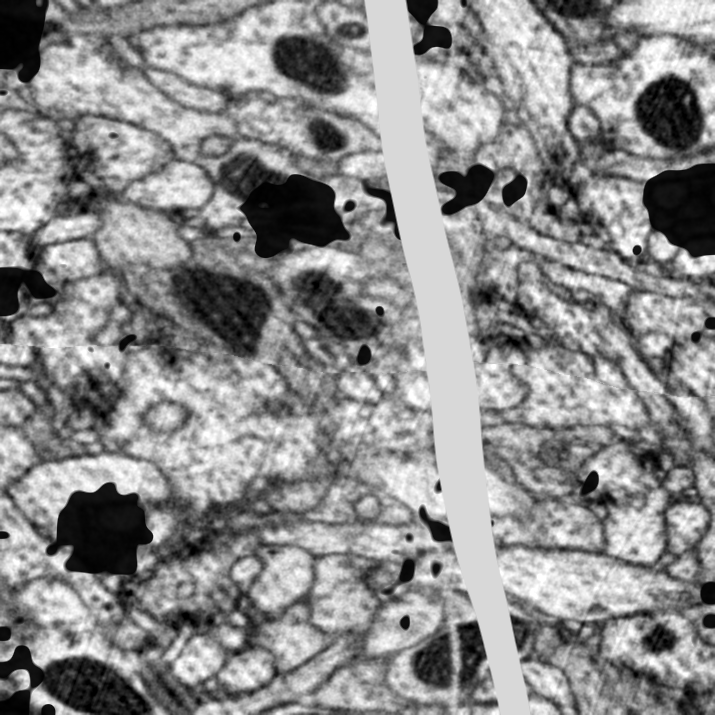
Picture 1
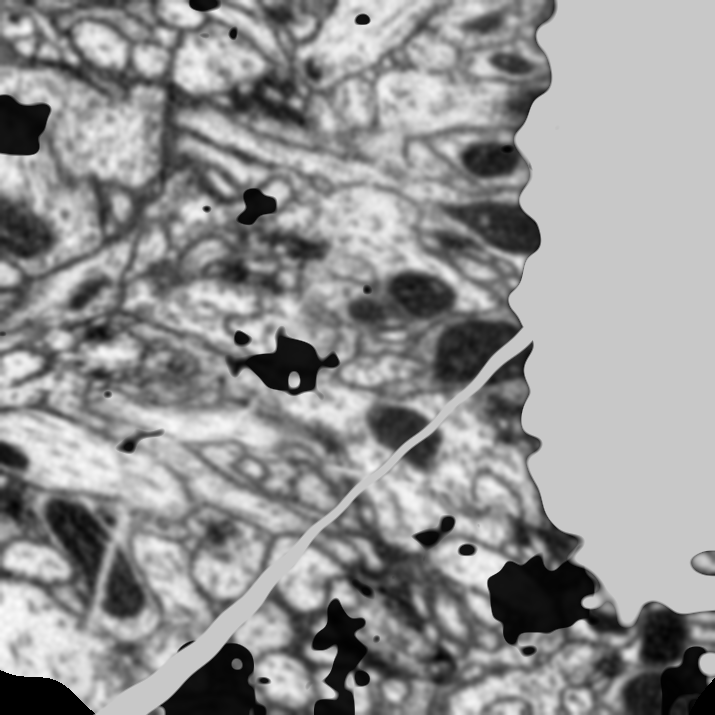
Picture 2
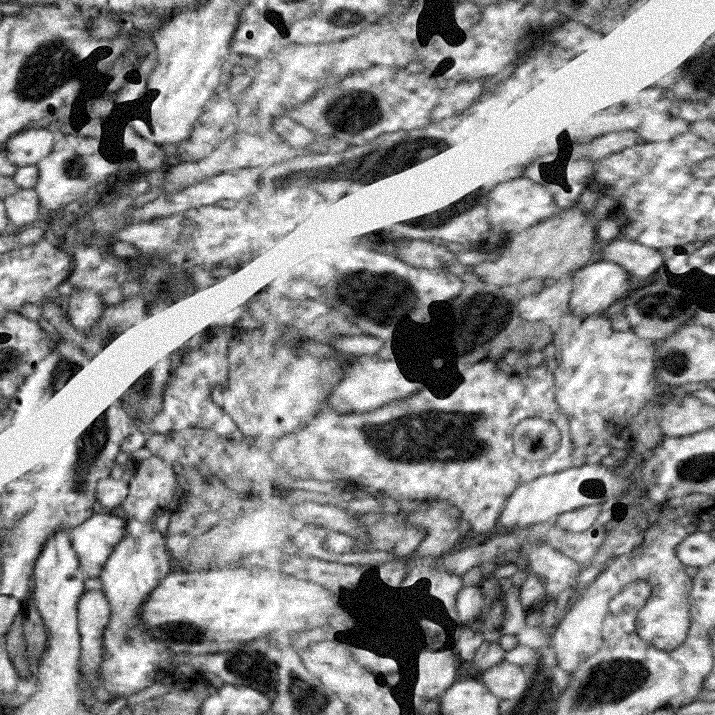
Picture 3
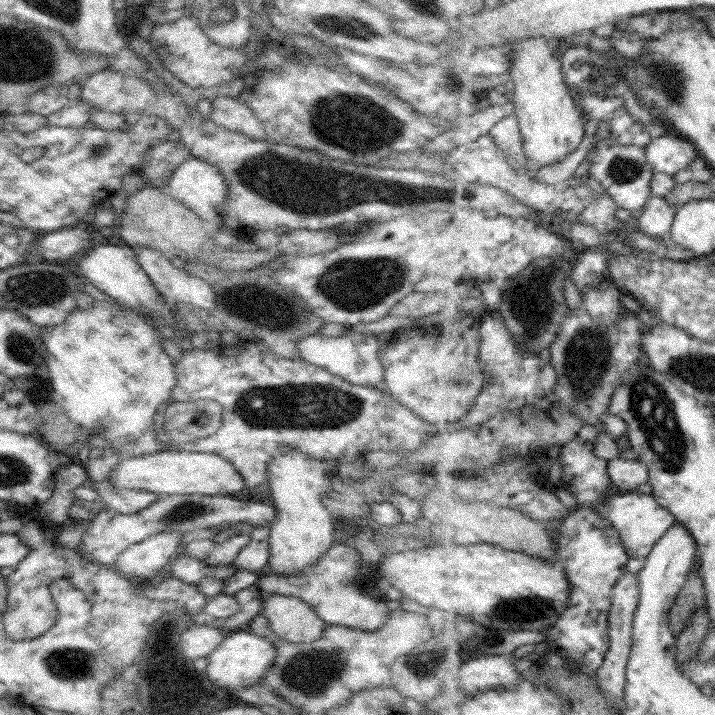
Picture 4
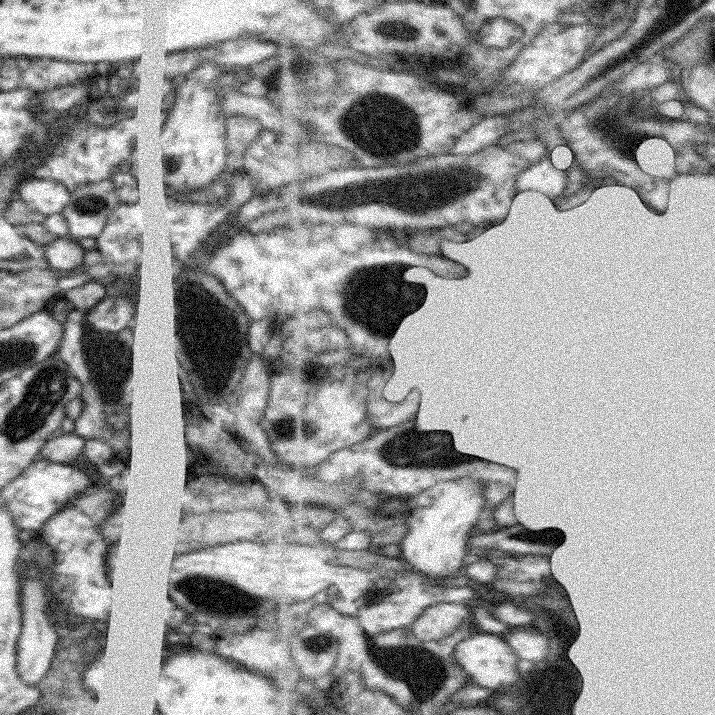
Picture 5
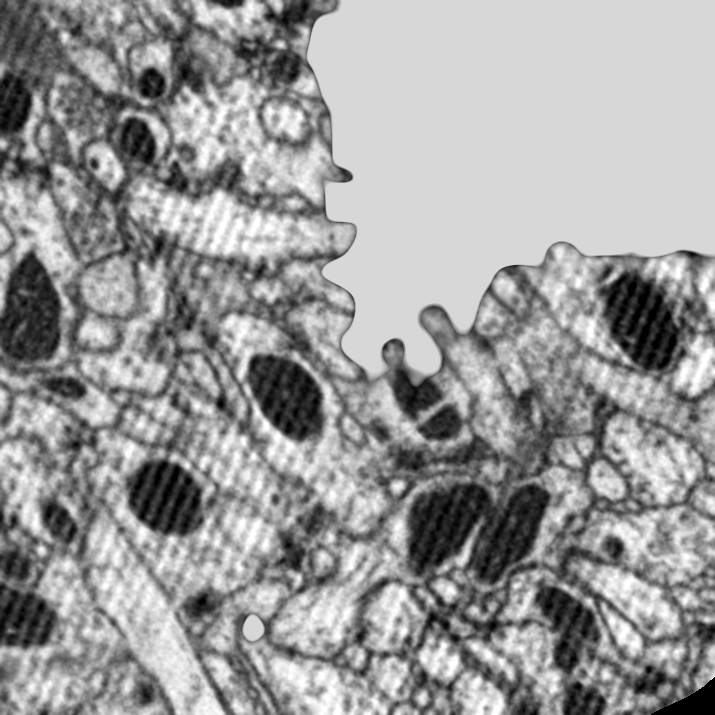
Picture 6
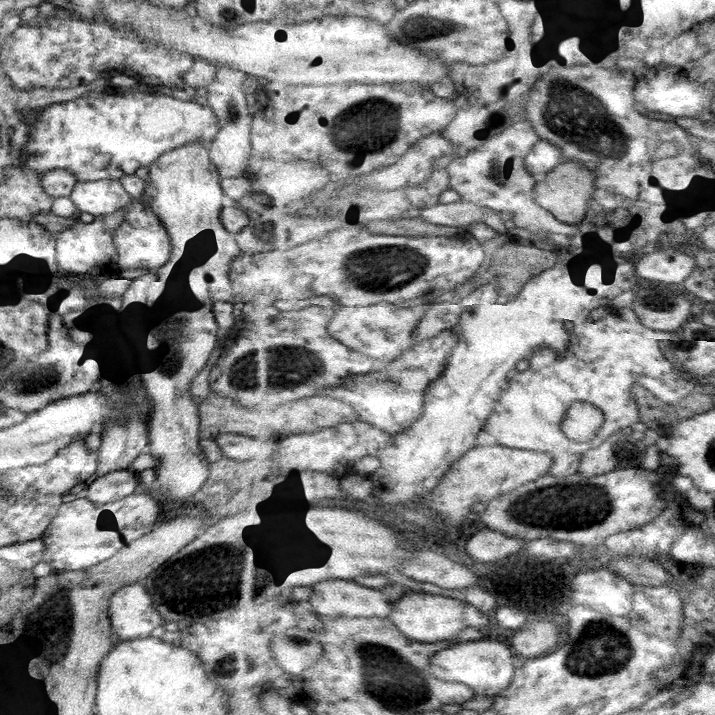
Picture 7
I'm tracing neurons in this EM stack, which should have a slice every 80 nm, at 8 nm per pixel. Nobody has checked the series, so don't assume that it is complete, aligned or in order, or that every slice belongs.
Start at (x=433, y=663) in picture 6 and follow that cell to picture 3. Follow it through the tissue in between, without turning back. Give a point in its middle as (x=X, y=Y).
(x=21, y=207)

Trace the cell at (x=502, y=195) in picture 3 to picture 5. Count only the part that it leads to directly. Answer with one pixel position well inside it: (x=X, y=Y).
(x=544, y=182)

